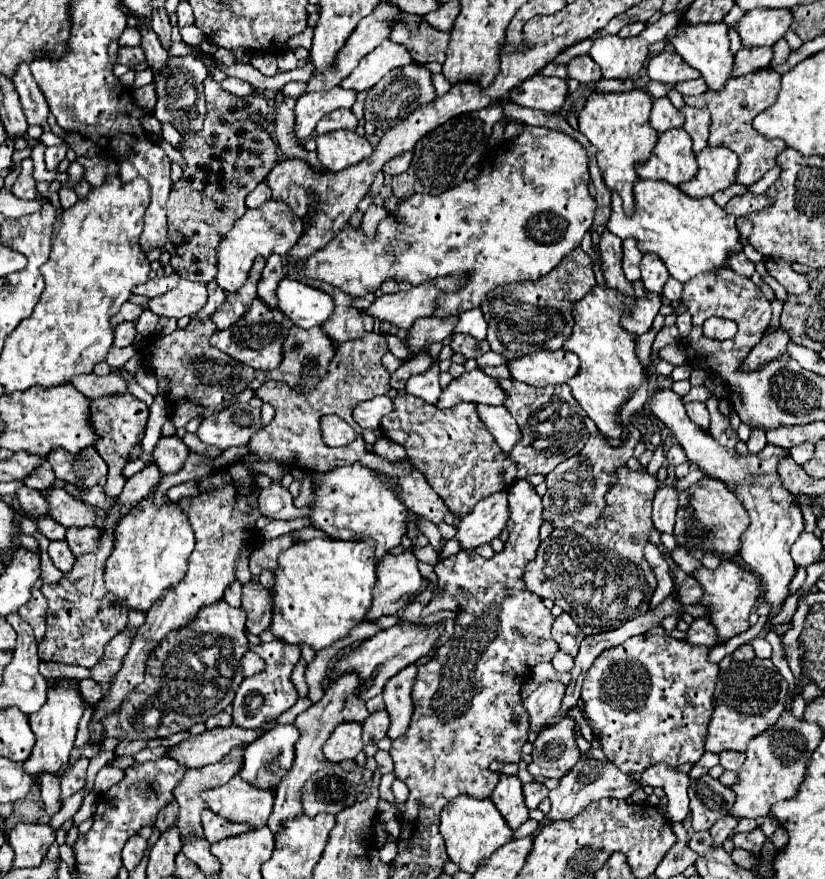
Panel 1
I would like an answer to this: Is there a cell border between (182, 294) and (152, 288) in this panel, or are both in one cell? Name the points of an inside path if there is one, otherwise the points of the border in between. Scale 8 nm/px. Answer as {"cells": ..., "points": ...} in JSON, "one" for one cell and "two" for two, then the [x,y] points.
{"cells":"two","points":[[149,299],[156,298],[156,296],[164,295],[166,292],[173,290],[174,288],[176,288],[177,283],[180,283],[181,279]]}

